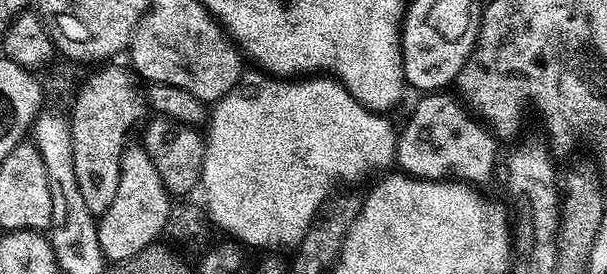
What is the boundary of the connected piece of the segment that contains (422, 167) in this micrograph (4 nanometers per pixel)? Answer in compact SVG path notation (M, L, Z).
M428 92L412 110L408 123L398 134L396 162L403 173L413 178L451 176L456 180L488 178L496 158L497 139L483 122L477 120L448 92Z

